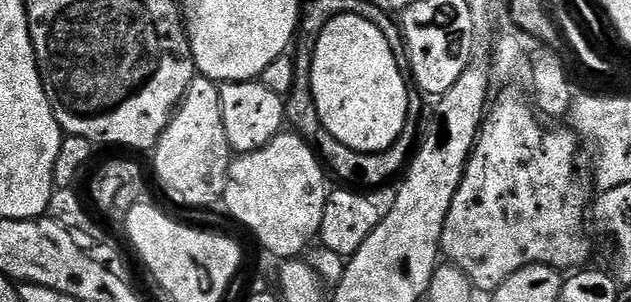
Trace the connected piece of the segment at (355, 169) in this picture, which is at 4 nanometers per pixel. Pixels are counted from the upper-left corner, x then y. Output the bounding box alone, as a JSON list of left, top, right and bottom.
[286,59,425,189]

